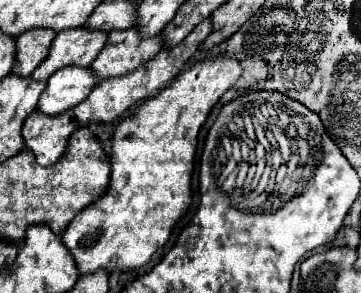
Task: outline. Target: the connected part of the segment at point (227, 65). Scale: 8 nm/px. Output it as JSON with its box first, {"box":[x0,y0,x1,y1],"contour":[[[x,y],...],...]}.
{"box":[63,53,243,275],"contour":[[[209,53],[205,59],[193,63],[187,71],[183,71],[177,79],[171,81],[161,93],[147,99],[139,111],[131,117],[125,117],[115,133],[113,133],[113,147],[111,147],[111,183],[103,197],[93,201],[89,209],[77,213],[71,221],[67,231],[63,233],[63,243],[75,257],[77,269],[81,275],[95,273],[105,269],[113,271],[129,271],[139,269],[145,265],[151,255],[163,247],[175,223],[189,211],[191,207],[191,177],[195,167],[195,153],[197,153],[197,135],[203,123],[207,121],[213,105],[223,97],[223,93],[241,77],[243,69],[241,63],[227,53]]]}

